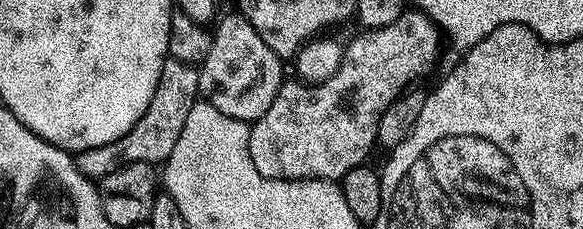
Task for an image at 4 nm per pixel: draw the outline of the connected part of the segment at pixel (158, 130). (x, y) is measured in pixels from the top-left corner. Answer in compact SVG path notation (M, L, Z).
M170 56L166 58L161 68L161 80L157 80L157 92L153 92L153 100L149 100L149 108L145 108L141 120L137 120L137 124L133 124L125 136L109 144L101 144L101 148L78 151L74 159L79 171L86 178L98 180L130 162L166 163L177 144L177 136L181 136L181 128L187 126L189 108L193 108L200 97L198 78L199 71L196 67Z

